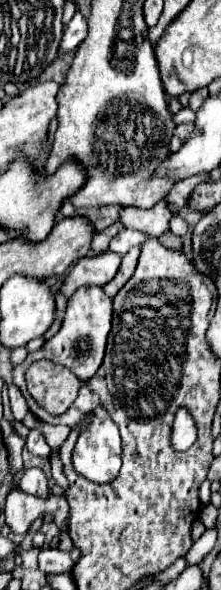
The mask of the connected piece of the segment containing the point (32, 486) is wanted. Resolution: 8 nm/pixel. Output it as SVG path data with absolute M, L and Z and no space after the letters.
M27 468L19 480L19 490L39 496L39 498L49 498L49 488L47 488L47 478L41 468Z

